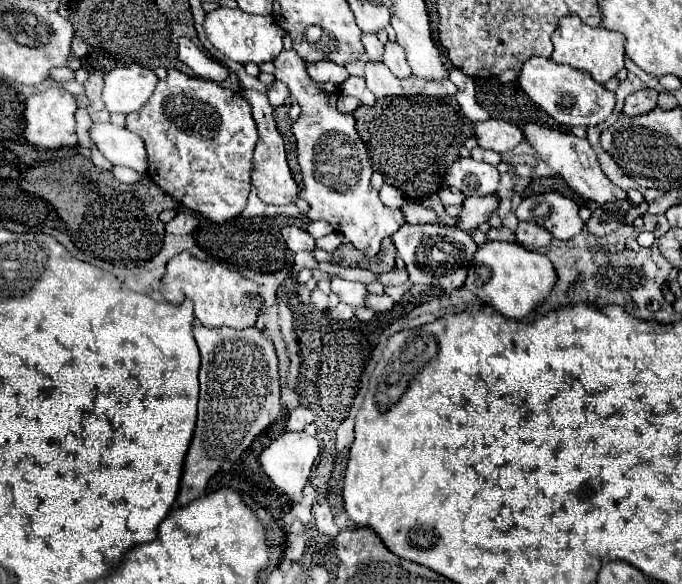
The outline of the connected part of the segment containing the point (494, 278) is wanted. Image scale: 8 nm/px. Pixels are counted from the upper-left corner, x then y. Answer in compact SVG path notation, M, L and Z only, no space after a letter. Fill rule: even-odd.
M483 242L469 266L465 288L469 288L475 296L479 296L485 304L493 306L507 318L519 320L525 318L531 310L535 310L551 292L557 274L553 264L539 252L527 250L517 242Z

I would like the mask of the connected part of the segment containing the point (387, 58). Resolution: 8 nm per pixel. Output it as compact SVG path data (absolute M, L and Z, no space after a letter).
M389 40L389 42L385 44L383 62L385 62L385 64L391 68L391 72L393 72L395 76L399 76L399 78L407 78L409 72L411 72L409 64L407 64L407 60L405 60L403 48L401 48L397 42L393 42L393 40Z

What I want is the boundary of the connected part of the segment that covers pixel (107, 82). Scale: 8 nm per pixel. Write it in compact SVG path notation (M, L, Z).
M137 64L113 68L103 76L101 100L109 112L137 112L153 94L157 82L151 70Z

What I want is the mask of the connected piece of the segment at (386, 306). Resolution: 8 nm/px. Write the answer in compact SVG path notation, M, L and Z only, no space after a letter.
M369 294L367 298L365 298L365 306L369 306L369 308L373 308L375 312L389 312L391 308L393 308L393 300L389 298L389 296L373 296L373 294Z

